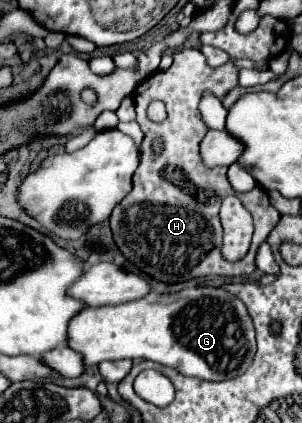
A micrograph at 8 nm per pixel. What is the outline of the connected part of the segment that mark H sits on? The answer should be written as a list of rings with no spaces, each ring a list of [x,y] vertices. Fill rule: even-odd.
[[[183,48],[173,52],[173,64],[169,70],[155,72],[135,88],[137,122],[145,134],[143,154],[133,176],[133,190],[119,206],[113,208],[109,224],[121,254],[141,272],[159,282],[175,284],[201,276],[235,278],[251,274],[255,270],[255,252],[259,244],[269,236],[281,218],[281,214],[269,204],[269,196],[259,186],[247,194],[237,194],[229,184],[217,184],[225,182],[223,170],[207,168],[199,158],[199,142],[207,132],[207,126],[201,122],[197,110],[199,98],[203,90],[211,90],[217,98],[223,98],[233,86],[237,86],[237,72],[239,68],[231,62],[211,68],[199,50]],[[153,100],[161,100],[167,106],[167,118],[163,122],[153,122],[147,116],[147,108]],[[153,138],[163,142],[161,152],[153,150]],[[229,194],[237,194],[237,198],[251,212],[255,224],[251,248],[239,262],[227,262],[221,258],[223,232],[217,220],[221,196]]]

